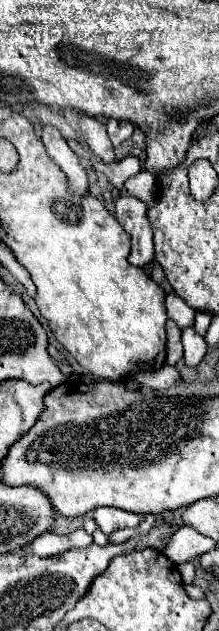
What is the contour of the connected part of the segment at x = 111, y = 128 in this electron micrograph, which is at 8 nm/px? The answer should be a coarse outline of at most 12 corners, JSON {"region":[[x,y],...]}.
{"region":[[118,119],[106,121],[106,131],[114,146],[130,138],[134,125]]}

